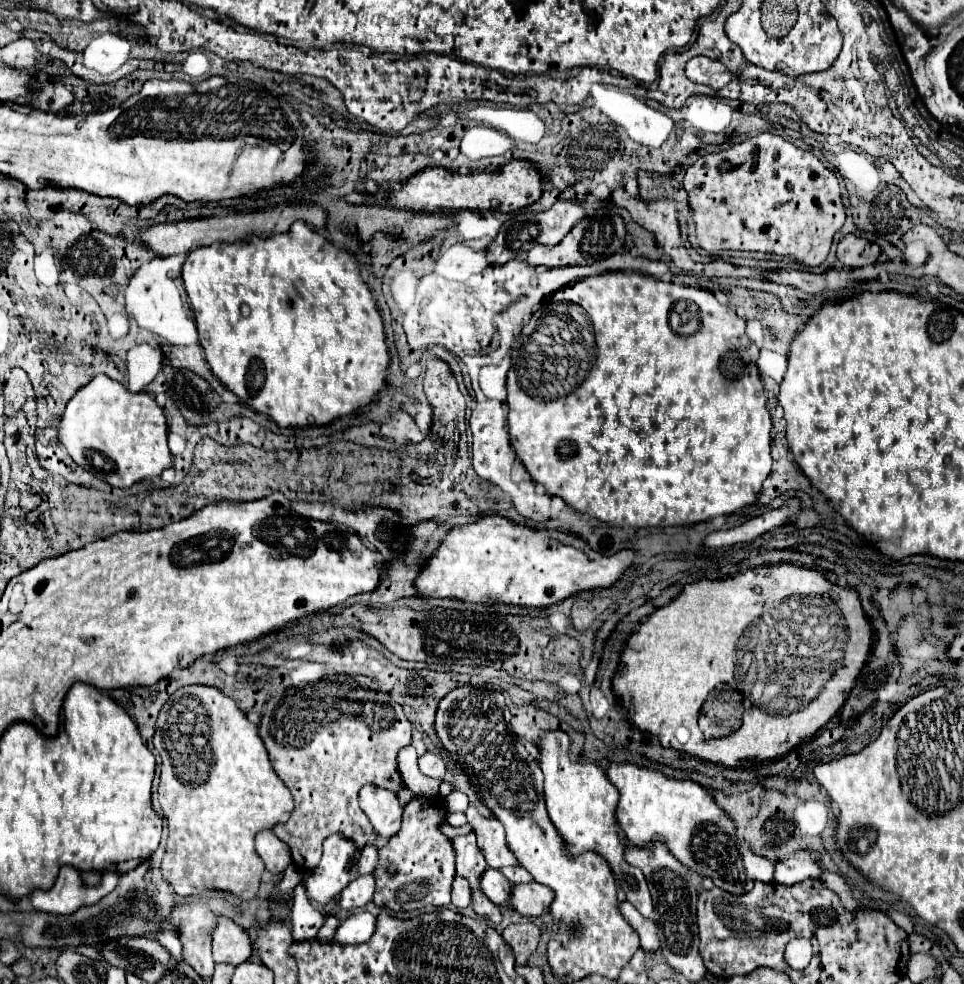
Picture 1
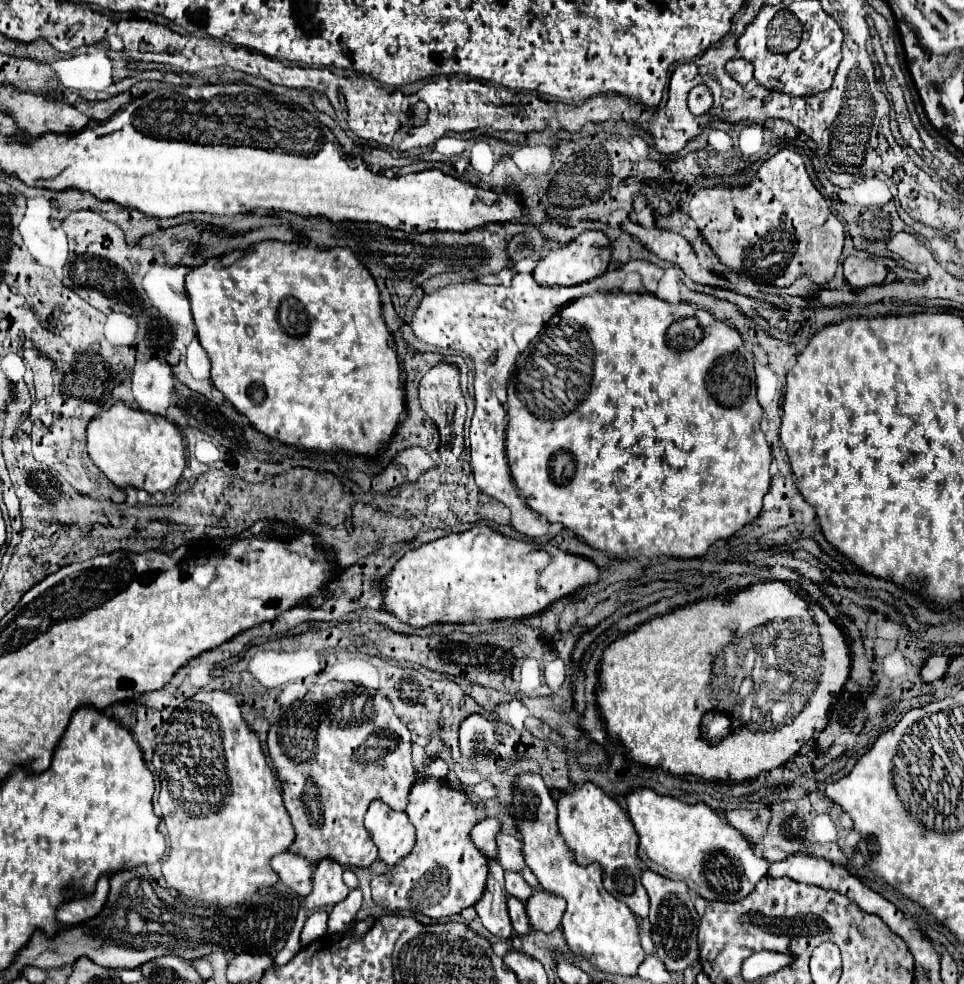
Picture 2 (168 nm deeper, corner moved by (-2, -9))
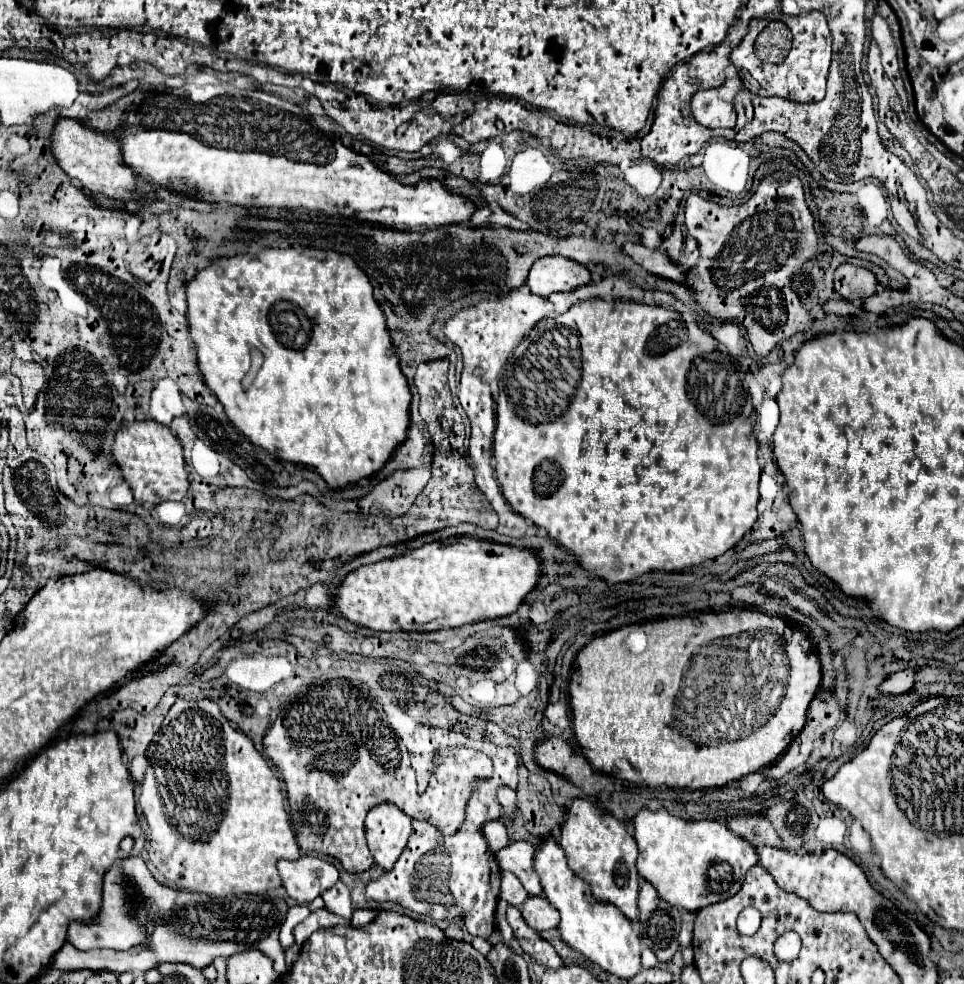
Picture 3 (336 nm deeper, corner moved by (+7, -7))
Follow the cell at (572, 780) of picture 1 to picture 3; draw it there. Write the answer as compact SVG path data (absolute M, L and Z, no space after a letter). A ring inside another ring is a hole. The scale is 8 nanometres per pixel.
M576 798L564 814L560 846L568 858L568 866L590 886L596 900L616 906L628 920L638 918L638 850L624 822L602 812L592 802Z

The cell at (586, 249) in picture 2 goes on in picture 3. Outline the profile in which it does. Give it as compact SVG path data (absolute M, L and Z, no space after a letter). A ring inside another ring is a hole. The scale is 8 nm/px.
M544 256L534 262L528 276L528 288L548 298L554 292L572 292L578 286L590 284L590 272L586 266L562 258L562 256Z

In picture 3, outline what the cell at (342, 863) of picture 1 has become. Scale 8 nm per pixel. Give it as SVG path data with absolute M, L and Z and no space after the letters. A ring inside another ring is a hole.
M336 882L336 886L332 886L330 890L326 890L322 894L324 902L326 902L326 908L332 912L332 914L338 914L338 916L344 916L344 918L352 918L352 904L350 904L350 890L344 886L344 882Z

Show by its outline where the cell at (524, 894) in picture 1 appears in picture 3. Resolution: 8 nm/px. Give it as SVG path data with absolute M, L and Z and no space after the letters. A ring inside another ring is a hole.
M530 896L522 906L522 916L526 924L538 932L558 928L560 922L558 910L542 896Z

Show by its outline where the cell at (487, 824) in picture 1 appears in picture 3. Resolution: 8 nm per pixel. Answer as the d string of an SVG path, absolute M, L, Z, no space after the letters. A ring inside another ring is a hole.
M512 842L508 848L502 848L496 858L502 870L510 870L530 896L542 896L542 884L534 870L536 848L528 842Z

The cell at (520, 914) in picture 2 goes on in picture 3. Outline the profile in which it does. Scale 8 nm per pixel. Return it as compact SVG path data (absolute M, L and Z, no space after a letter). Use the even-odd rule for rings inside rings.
M508 906L506 918L508 918L508 924L512 926L514 936L518 938L522 950L524 950L526 954L530 954L538 964L542 964L542 966L546 966L546 968L560 968L560 966L564 966L562 960L560 960L560 956L556 954L554 946L552 946L550 942L546 942L536 930L532 930L532 928L524 922L524 918L522 918L522 914L520 914L518 908Z

